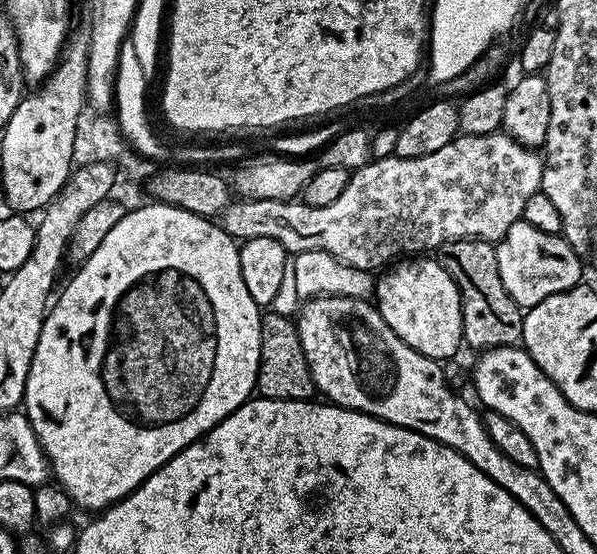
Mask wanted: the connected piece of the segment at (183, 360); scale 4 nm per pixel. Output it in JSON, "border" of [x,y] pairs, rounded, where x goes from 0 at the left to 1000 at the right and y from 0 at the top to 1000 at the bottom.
{"border":[[[273,368],[251,370],[255,372],[231,372],[226,379],[213,377],[194,404],[194,412],[188,412],[188,419],[181,419],[181,426],[174,426],[174,433],[168,433],[168,448],[161,448],[161,455],[154,455],[154,462],[147,462],[142,473],[136,475],[126,486],[131,489],[126,491],[124,504],[106,520],[104,532],[97,540],[95,536],[89,540],[87,551],[82,554],[80,565],[72,578],[72,592],[67,599],[65,617],[60,621],[59,639],[54,643],[52,668],[45,679],[40,745],[47,760],[54,765],[54,780],[60,780],[60,787],[67,794],[70,814],[77,818],[77,832],[84,838],[89,861],[97,861],[94,865],[95,875],[109,886],[112,897],[117,899],[119,908],[126,915],[139,913],[144,921],[157,921],[151,924],[169,924],[179,913],[189,913],[191,908],[199,906],[204,899],[213,899],[229,877],[236,877],[241,865],[260,856],[275,836],[295,825],[312,805],[330,798],[357,769],[369,765],[389,744],[395,744],[395,736],[407,733],[420,713],[427,709],[432,695],[436,585],[439,583],[441,561],[422,542],[422,534],[415,534],[415,520],[409,513],[409,498],[402,498],[400,439],[380,415],[374,415],[363,399],[353,397],[350,392],[338,392],[333,386],[323,386],[322,381],[305,379],[295,372]]]}

